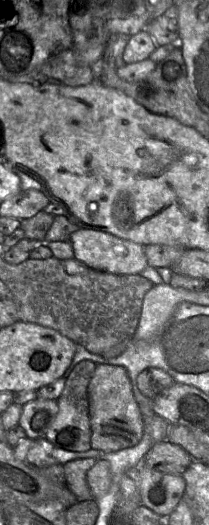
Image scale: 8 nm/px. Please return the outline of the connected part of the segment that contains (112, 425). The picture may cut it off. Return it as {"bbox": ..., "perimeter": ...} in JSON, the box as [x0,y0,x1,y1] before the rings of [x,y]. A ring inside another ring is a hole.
{"bbox":[88,364,144,452],"perimeter":[[[97,364],[88,385],[91,448],[115,452],[137,445],[144,436],[144,422],[134,397],[127,370],[121,366]]]}

